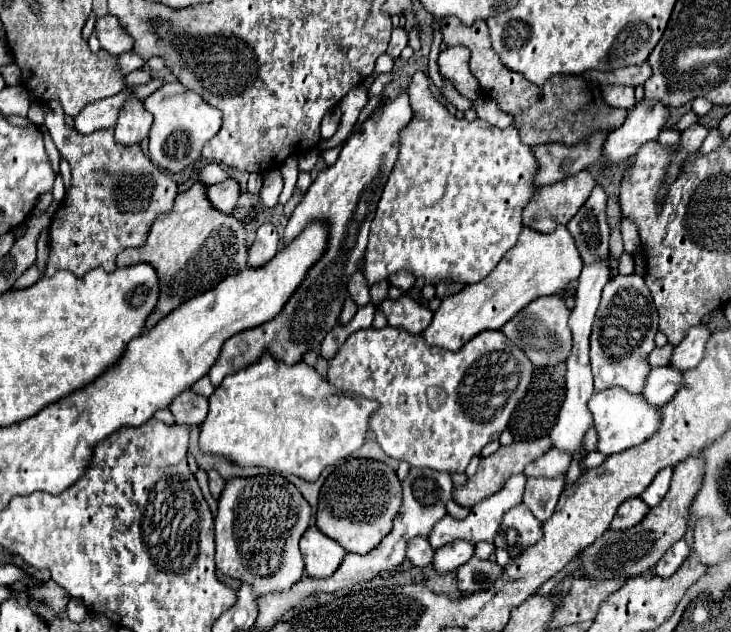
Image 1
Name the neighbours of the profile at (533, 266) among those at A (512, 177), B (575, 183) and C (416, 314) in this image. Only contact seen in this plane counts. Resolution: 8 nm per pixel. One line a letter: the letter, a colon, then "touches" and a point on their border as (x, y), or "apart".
A: touches (499, 261)
B: touches (542, 232)
C: touches (429, 323)

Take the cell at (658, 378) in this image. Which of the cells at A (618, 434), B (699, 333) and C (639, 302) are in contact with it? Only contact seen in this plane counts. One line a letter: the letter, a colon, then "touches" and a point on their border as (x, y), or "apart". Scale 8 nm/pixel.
A: touches (647, 401)
B: touches (674, 369)
C: touches (644, 380)

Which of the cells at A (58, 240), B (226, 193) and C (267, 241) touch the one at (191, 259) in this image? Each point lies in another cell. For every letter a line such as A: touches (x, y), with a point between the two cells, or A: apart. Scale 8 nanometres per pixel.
A: touches (148, 231)
B: touches (211, 204)
C: touches (247, 255)

